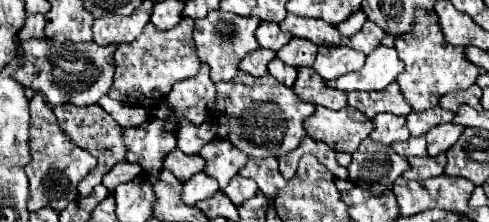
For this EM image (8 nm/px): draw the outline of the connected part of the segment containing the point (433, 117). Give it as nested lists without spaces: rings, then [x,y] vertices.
[[[435,106],[435,108],[425,110],[425,112],[411,112],[407,116],[407,128],[409,128],[411,136],[421,136],[421,134],[425,134],[427,130],[431,130],[437,124],[451,122],[453,116],[455,114],[451,110],[443,110],[441,106]]]

